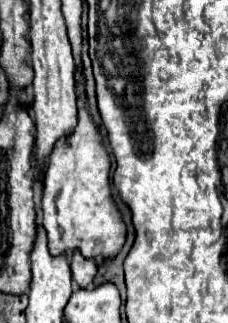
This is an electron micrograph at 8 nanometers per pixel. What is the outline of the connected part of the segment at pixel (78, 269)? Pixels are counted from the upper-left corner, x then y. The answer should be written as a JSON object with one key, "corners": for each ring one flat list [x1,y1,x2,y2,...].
{"corners":[[81,252,71,254,71,274,77,288,87,288,93,282,95,272,97,272,95,260,87,260,85,256,81,256]]}

